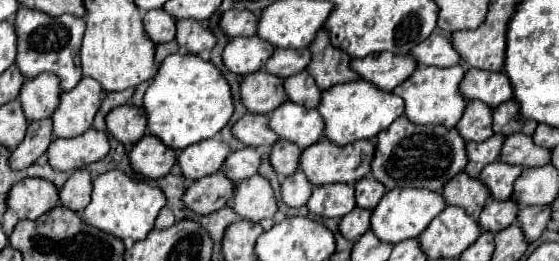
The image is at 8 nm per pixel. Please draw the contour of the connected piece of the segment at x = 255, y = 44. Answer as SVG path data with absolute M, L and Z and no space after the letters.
M233 38L225 52L223 62L235 74L251 74L265 66L269 54L273 54L275 46L261 38Z

